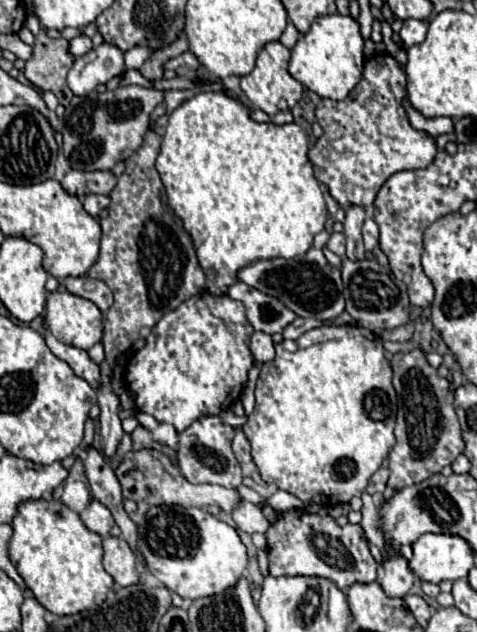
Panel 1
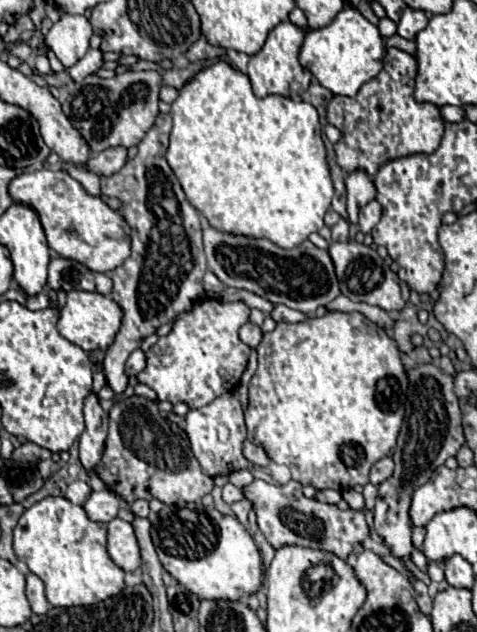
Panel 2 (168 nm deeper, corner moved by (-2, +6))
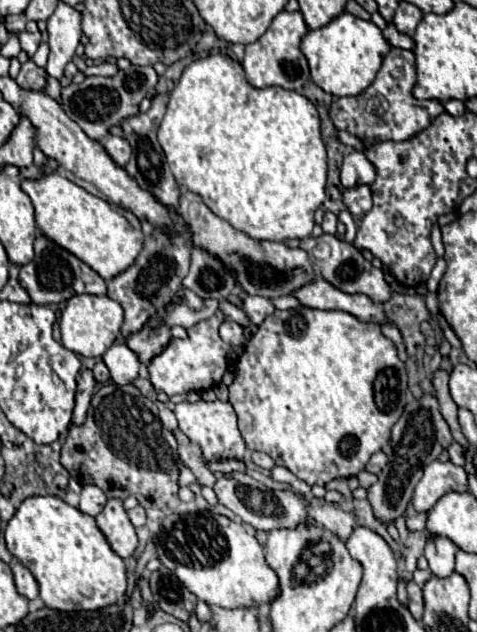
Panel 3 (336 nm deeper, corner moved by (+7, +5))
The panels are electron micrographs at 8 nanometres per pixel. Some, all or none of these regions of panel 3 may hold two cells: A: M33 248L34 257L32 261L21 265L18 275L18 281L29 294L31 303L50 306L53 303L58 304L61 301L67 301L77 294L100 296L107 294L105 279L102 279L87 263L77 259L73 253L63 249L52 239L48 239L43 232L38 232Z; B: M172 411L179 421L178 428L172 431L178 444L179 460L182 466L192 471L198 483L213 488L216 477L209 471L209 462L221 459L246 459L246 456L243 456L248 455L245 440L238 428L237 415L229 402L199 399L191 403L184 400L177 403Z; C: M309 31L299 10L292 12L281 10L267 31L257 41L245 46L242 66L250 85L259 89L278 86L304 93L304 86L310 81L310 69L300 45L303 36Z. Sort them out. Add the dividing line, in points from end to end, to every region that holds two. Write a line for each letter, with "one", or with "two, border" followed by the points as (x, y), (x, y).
A: one
B: two, border (178, 427), (201, 449), (202, 456), (208, 462)
C: one

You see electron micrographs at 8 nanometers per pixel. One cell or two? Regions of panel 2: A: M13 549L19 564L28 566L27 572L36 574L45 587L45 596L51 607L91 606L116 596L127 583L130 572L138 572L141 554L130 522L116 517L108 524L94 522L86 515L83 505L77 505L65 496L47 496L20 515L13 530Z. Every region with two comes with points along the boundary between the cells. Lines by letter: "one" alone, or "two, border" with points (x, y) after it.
A: two, border (105, 524), (107, 553), (127, 574)

